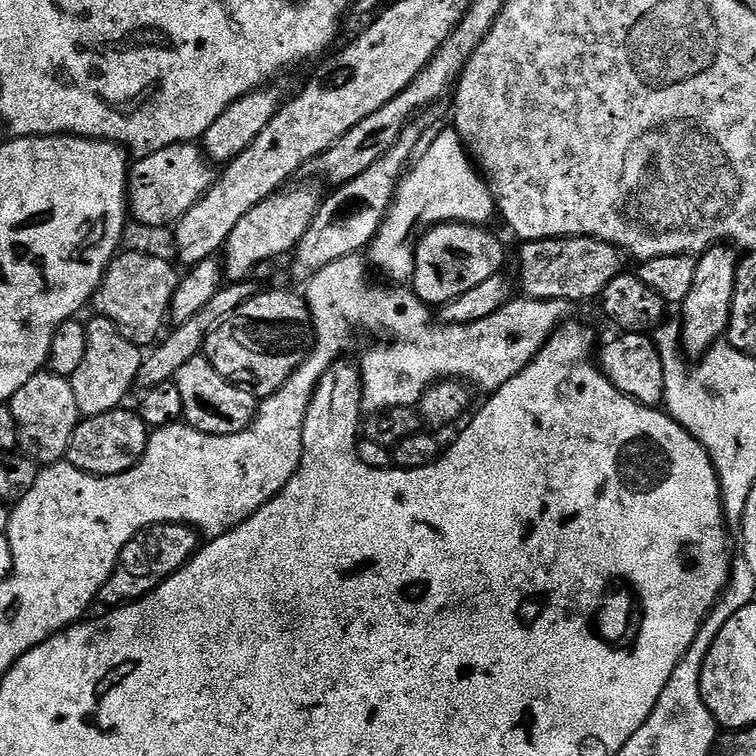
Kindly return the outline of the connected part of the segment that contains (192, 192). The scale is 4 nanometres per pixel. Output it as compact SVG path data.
M199 143L166 146L154 154L139 157L129 167L126 208L133 221L147 226L169 227L184 217L186 210L197 204L213 183L213 165Z

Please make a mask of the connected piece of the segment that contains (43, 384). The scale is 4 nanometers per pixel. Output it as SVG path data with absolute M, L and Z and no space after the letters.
M47 370L37 372L26 386L14 393L10 407L16 423L18 448L23 455L40 466L58 464L67 457L70 438L74 438L74 430L82 419L69 377L55 376Z

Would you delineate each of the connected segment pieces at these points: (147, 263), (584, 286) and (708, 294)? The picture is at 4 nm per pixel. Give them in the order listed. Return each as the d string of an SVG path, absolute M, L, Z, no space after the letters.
M121 251L104 271L104 276L96 287L95 315L105 316L107 320L114 322L120 333L137 346L157 343L165 331L164 319L169 319L172 299L180 285L180 276L175 267L177 265L171 260Z
M593 236L530 240L519 247L521 293L530 300L595 301L601 290L626 268L620 249Z
M725 243L699 253L694 270L694 286L690 286L690 294L686 294L682 305L684 313L678 317L680 343L689 361L696 362L707 356L708 351L721 343L722 337L727 333L730 306L736 285L737 263L737 249Z

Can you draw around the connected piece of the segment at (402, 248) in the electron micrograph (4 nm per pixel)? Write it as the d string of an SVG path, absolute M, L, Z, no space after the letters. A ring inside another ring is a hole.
M455 127L444 128L432 140L432 145L425 147L415 157L414 163L408 171L400 178L396 185L395 193L384 213L384 220L380 224L376 236L372 239L366 256L371 267L389 276L389 281L404 282L416 273L416 241L418 234L432 227L433 224L450 224L459 222L461 224L475 224L477 226L491 225L493 216L497 215L496 199L493 198L488 183L478 171L477 165L470 159L470 153L460 141L460 135L456 133Z

